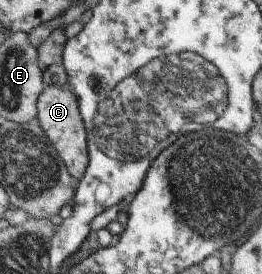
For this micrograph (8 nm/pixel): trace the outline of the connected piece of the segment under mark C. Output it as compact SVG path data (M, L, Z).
M48 85L38 98L37 122L43 127L47 136L53 141L70 173L80 179L89 166L89 150L87 150L87 127L80 111L78 96L68 85Z

